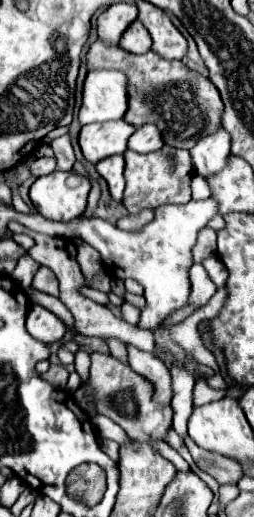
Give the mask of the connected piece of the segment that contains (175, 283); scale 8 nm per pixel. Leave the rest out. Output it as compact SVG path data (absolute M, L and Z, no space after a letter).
M190 200L182 206L160 206L156 208L156 218L146 224L146 228L138 232L126 232L118 226L102 220L102 218L78 218L70 222L57 222L42 218L40 214L22 214L18 218L20 224L54 237L69 238L78 236L90 246L94 246L104 262L104 268L114 278L134 278L144 286L144 295L147 302L141 312L140 329L151 330L160 325L160 322L174 310L188 304L190 296L190 278L188 270L194 264L192 248L196 244L196 236L200 228L208 224L208 220L218 212L218 204L214 200Z

